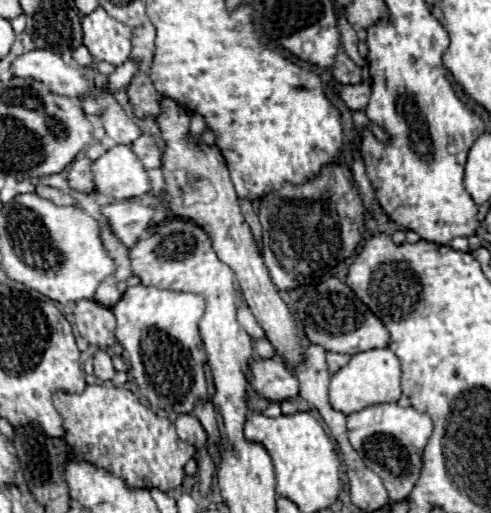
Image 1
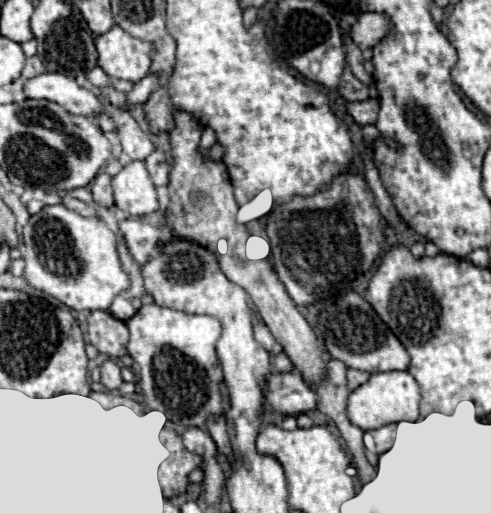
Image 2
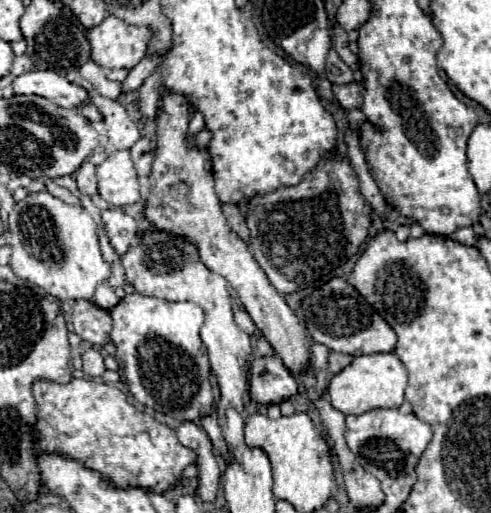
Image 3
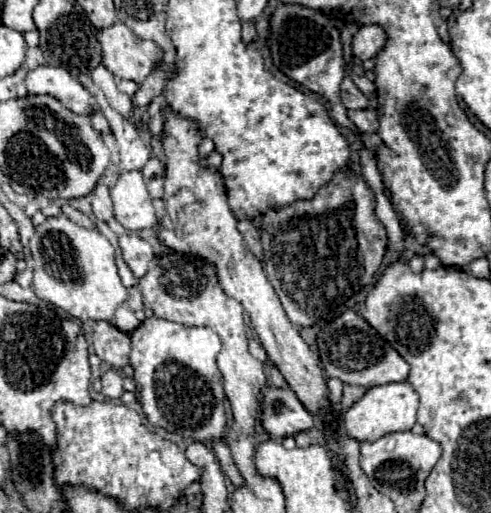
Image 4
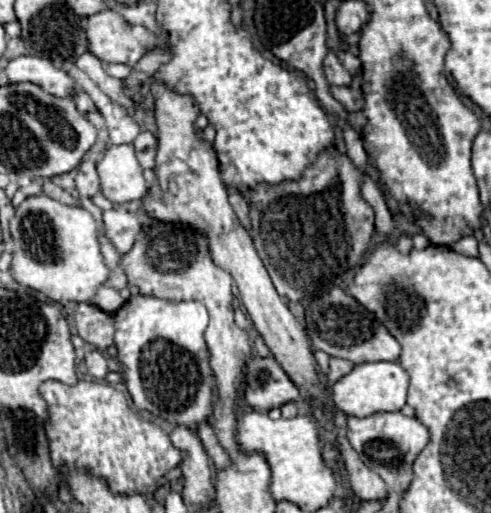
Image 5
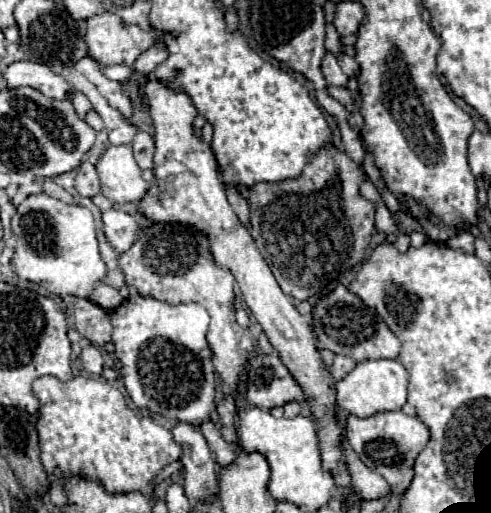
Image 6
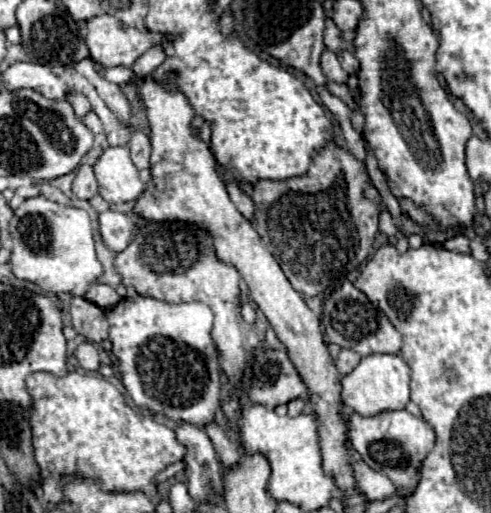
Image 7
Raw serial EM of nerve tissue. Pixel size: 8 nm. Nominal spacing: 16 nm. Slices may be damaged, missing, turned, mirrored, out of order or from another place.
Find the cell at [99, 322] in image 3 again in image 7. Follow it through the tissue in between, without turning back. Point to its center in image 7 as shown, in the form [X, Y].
[90, 322]

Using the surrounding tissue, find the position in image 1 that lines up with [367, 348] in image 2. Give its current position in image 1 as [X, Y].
[347, 330]

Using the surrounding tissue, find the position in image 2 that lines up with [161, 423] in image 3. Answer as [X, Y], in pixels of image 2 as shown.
[169, 431]

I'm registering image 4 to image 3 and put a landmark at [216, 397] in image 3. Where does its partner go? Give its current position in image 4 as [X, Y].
[228, 421]

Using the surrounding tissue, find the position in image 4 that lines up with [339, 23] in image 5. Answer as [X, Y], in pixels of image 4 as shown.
[355, 49]

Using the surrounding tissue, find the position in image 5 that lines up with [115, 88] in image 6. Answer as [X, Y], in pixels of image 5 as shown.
[118, 86]

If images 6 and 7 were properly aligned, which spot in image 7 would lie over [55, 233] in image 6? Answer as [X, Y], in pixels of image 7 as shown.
[52, 234]

